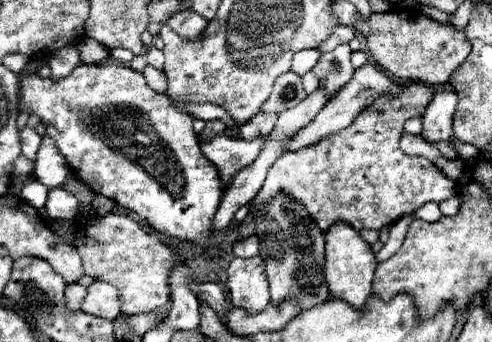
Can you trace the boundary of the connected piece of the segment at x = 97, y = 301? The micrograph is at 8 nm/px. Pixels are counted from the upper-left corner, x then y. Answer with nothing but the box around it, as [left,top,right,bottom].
[82,281,120,319]

